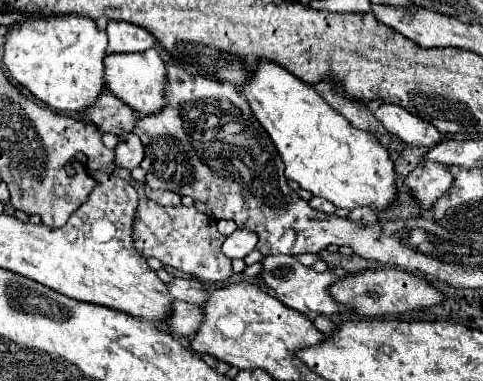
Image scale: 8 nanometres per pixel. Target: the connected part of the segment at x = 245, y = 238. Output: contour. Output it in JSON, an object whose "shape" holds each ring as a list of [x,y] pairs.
{"shape":[[[237,229],[233,235],[229,235],[223,243],[223,253],[229,259],[243,259],[247,253],[251,253],[257,245],[257,233],[247,229]]]}

